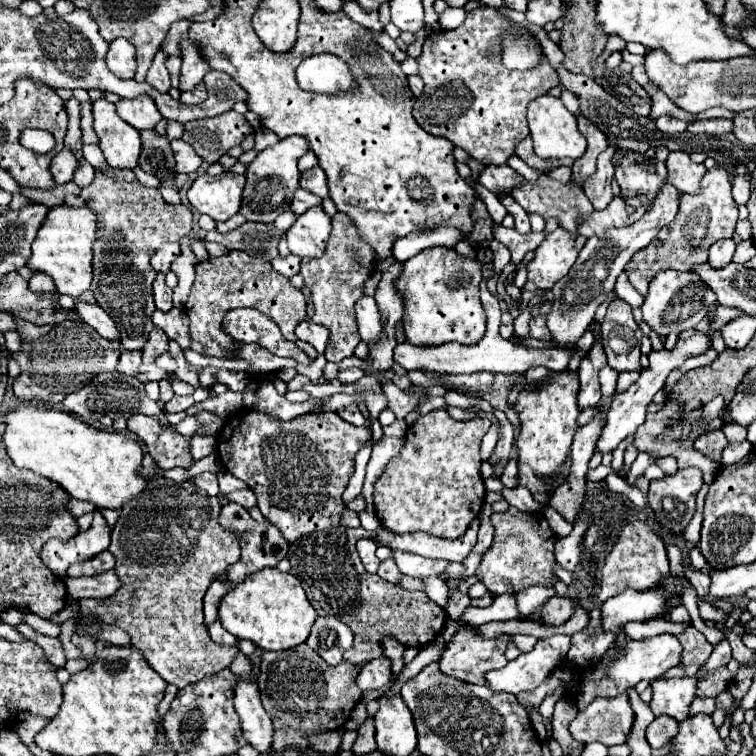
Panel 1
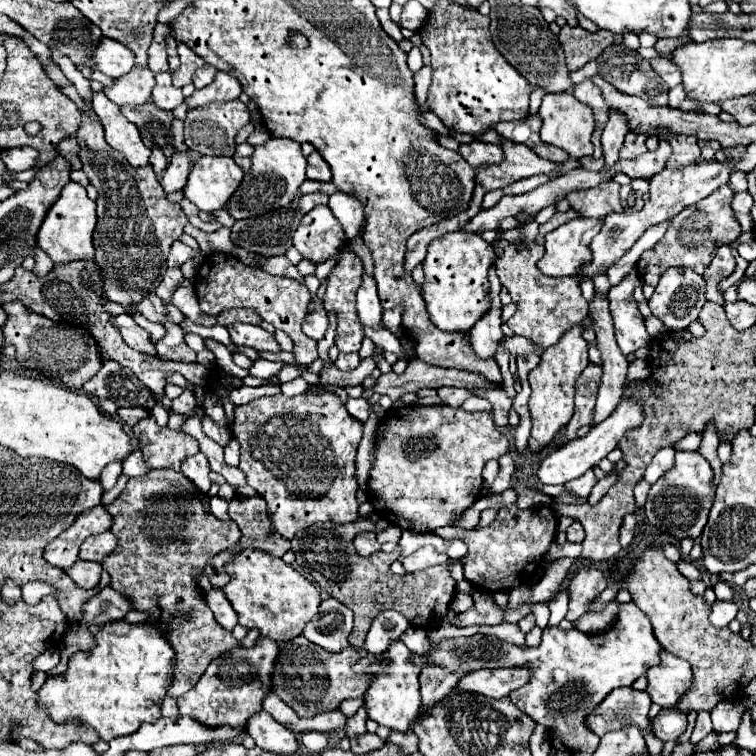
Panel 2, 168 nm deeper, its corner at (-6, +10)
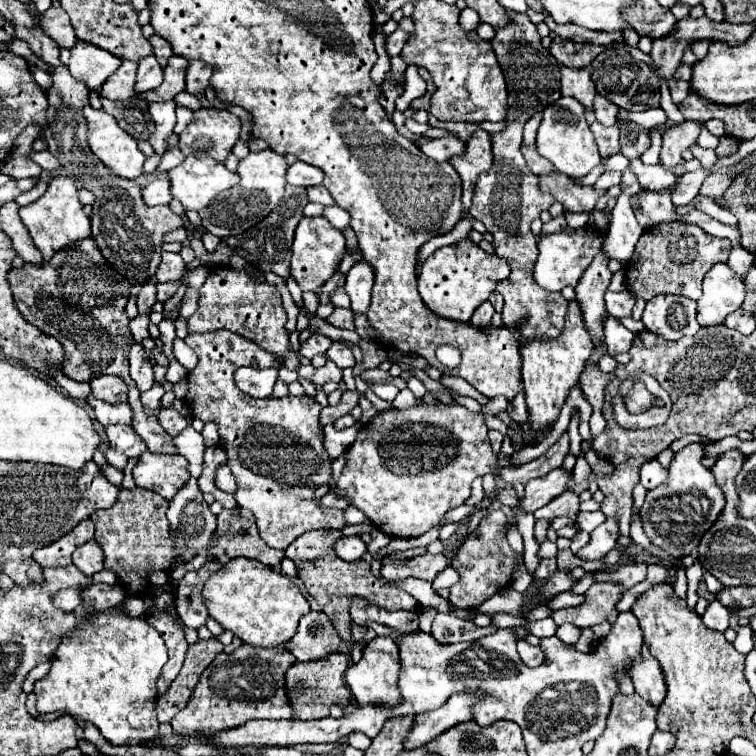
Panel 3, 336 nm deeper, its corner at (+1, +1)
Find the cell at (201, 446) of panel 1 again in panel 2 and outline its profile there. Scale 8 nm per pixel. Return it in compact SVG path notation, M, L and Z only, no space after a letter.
M202 452L190 456L190 458L186 458L182 462L182 474L196 484L198 492L206 492L208 494L208 488L212 484L210 476L208 476L210 474L210 464L208 464L208 458Z

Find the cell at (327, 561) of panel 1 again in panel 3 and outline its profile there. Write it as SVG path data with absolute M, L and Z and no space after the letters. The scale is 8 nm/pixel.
M335 529L307 531L301 537L297 537L295 543L291 543L287 547L285 557L289 557L297 565L299 577L303 579L309 595L319 603L319 609L323 613L327 613L327 617L331 617L331 623L335 625L341 639L351 641L349 603L351 603L353 595L359 595L359 597L367 599L371 605L379 605L379 607L385 607L389 611L397 611L397 609L419 611L419 603L407 591L393 589L391 585L387 585L385 581L375 577L369 569L369 563L345 563L343 559L339 559L333 551L333 543L339 537L341 537L341 533Z

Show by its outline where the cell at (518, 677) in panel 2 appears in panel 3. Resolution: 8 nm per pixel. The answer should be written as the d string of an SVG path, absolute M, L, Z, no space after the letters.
M457 693L439 709L417 715L415 727L411 727L411 733L407 735L407 745L403 745L403 749L405 751L417 749L419 745L425 745L427 741L435 739L447 729L463 721L469 721L473 703L475 703L475 693Z

